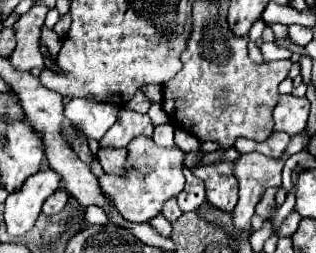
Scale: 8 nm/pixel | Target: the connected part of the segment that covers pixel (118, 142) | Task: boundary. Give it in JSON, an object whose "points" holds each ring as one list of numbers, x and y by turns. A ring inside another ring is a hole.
{"points":[[121,107,115,125,103,135,103,139,99,141,99,147,127,147,131,139,139,135,151,137,151,133,153,133,153,123,147,115]]}

